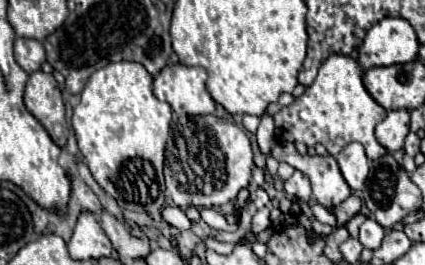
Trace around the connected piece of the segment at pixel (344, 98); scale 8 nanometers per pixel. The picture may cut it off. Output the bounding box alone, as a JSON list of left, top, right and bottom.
[275,55,387,159]

